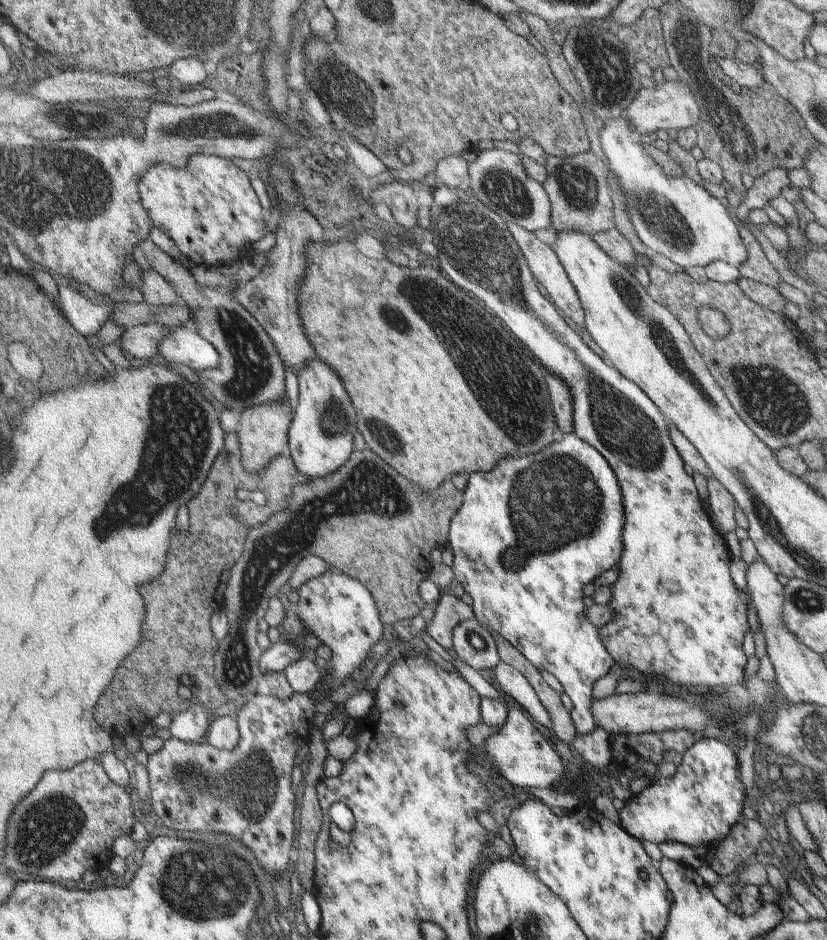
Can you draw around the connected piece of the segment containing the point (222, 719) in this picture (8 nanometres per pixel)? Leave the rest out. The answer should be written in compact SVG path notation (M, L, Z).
M228 711L220 712L213 718L207 742L220 750L236 750L242 738L239 720L232 718Z

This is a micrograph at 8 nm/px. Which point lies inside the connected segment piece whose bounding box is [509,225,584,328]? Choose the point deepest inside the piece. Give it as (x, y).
(547, 268)

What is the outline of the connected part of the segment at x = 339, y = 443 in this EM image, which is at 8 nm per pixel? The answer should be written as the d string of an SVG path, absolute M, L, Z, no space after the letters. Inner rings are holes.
M312 360L299 373L299 400L290 434L290 451L297 468L306 476L326 478L342 468L354 452L360 416L342 378L322 360Z

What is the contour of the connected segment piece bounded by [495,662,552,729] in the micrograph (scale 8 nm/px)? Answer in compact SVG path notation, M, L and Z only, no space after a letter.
M502 662L495 670L496 679L502 689L517 701L536 721L552 729L552 720L545 712L544 702L530 680L518 668Z

